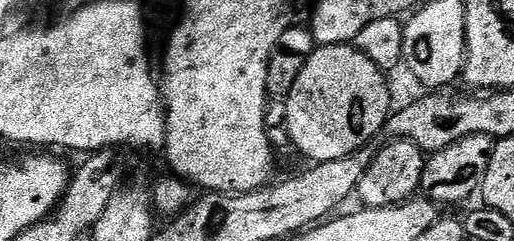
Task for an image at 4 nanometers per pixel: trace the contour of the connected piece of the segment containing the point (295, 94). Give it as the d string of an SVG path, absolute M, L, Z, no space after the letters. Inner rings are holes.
M354 45L319 46L307 55L301 72L295 77L295 83L287 93L285 134L291 137L292 144L305 157L311 158L307 160L312 163L341 160L341 156L349 156L353 151L368 145L372 141L371 137L387 125L393 105L391 106L391 94L387 91L387 82L383 78L386 78L384 71L360 50L356 50Z

